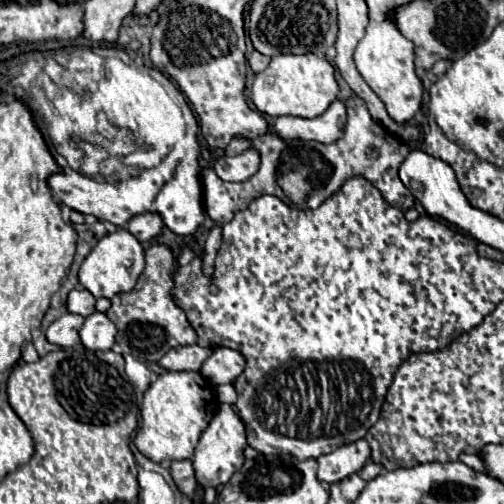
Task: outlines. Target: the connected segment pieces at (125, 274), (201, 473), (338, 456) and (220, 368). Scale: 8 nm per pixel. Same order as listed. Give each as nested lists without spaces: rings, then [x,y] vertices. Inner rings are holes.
[[[116,230],[98,240],[94,250],[86,256],[80,266],[80,284],[90,290],[96,298],[112,298],[114,294],[128,292],[134,288],[138,276],[144,270],[144,248],[128,230]]]
[[[220,404],[218,412],[214,414],[212,422],[200,436],[200,442],[194,450],[194,470],[196,470],[196,480],[208,488],[208,486],[220,486],[222,482],[226,484],[232,474],[236,472],[236,466],[244,464],[244,446],[246,446],[246,428],[236,410],[230,404]]]
[[[364,438],[360,442],[352,442],[348,446],[340,446],[338,450],[324,454],[318,458],[318,478],[326,484],[340,482],[354,472],[360,472],[364,464],[370,460],[370,446]]]
[[[214,348],[212,356],[204,362],[200,374],[214,386],[232,384],[244,372],[246,360],[238,350],[232,348]]]

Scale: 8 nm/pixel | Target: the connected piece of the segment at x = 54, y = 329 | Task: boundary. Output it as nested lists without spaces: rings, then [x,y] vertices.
[[[66,312],[66,314],[62,314],[56,322],[50,324],[50,328],[48,328],[48,332],[46,332],[46,338],[48,338],[52,344],[62,346],[62,348],[74,346],[76,342],[80,342],[78,330],[80,330],[82,324],[84,324],[84,316]]]

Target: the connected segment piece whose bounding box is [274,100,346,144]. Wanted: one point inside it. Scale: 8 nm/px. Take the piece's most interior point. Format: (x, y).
(326, 128)

